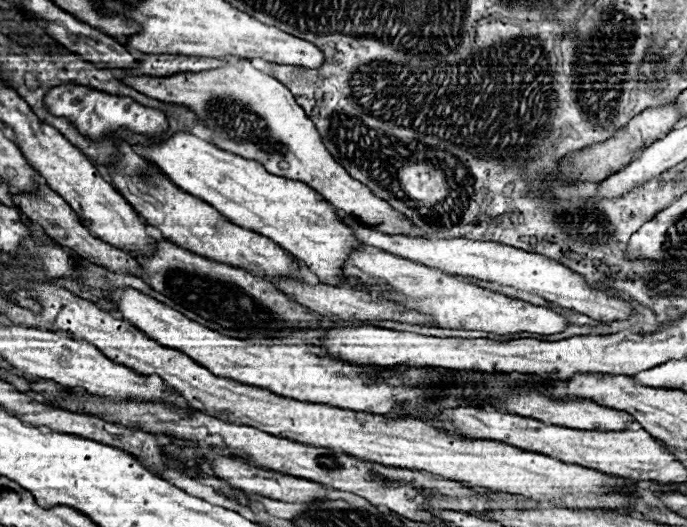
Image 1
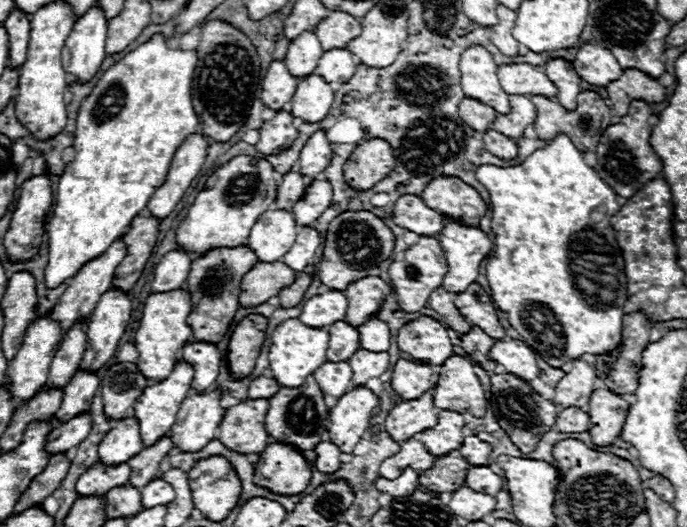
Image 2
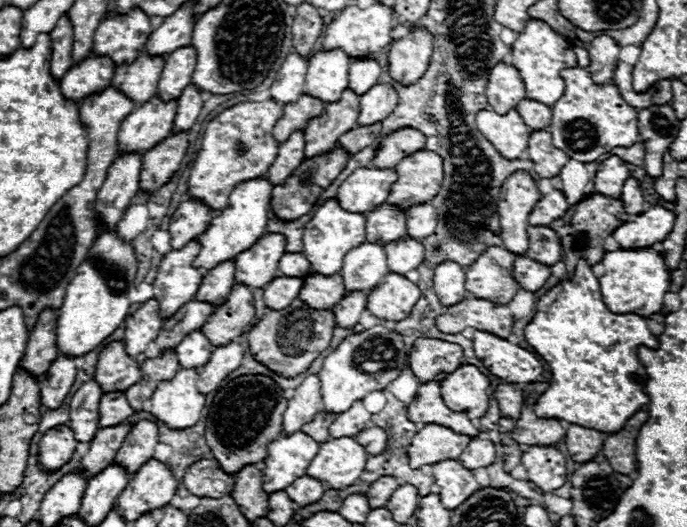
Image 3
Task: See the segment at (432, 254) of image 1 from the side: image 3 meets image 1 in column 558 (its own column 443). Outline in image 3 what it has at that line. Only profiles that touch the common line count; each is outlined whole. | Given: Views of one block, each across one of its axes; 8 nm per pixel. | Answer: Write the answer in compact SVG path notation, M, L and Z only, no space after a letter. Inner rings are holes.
M442 262L434 270L434 290L442 306L454 306L470 294L464 288L464 268L454 262Z

